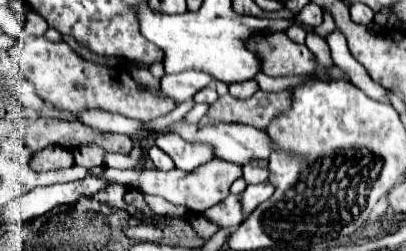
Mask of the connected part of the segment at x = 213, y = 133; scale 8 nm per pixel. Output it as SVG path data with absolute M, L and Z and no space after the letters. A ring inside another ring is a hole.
M173 122L171 132L191 142L207 142L215 148L219 158L235 164L249 164L257 158L269 158L269 152L273 150L273 144L265 132L243 124L211 124L199 130L197 124Z

